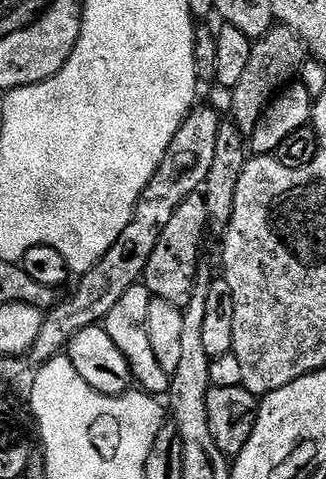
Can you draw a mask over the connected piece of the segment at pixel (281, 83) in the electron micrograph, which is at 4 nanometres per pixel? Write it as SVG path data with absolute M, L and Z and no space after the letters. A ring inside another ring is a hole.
M282 26L270 28L263 37L252 43L245 71L241 73L237 86L230 89L229 92L229 96L231 96L230 119L244 138L249 138L253 134L267 105L298 77L303 63L308 59L307 46L299 34Z

